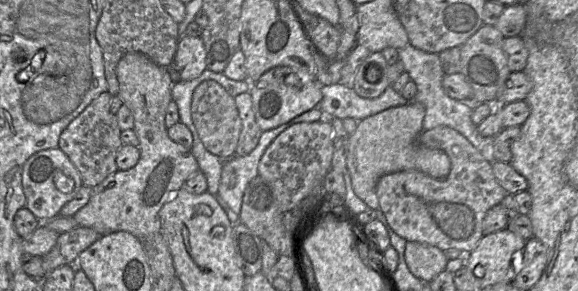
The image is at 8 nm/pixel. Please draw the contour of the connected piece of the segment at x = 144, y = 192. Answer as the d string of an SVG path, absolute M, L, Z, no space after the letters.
M140 52L127 53L116 66L119 83L117 96L131 111L133 130L139 140L140 159L128 170L117 170L92 188L88 203L74 215L78 226L88 227L100 236L126 231L139 240L161 231L158 213L186 180L199 170L191 150L171 140L165 125L165 113L172 100L168 68L161 67Z

